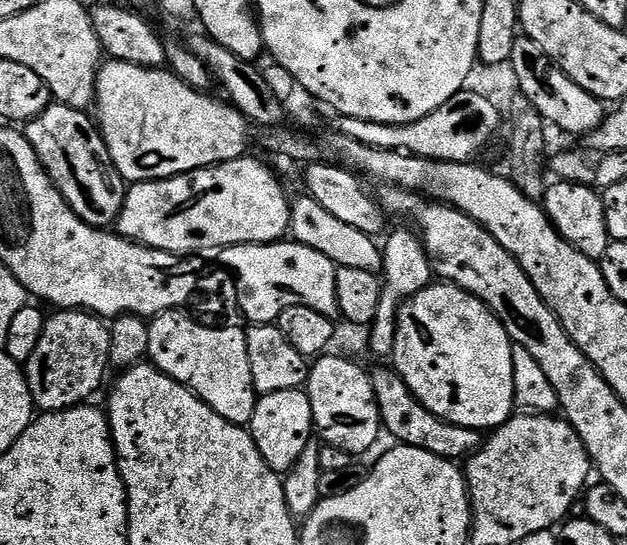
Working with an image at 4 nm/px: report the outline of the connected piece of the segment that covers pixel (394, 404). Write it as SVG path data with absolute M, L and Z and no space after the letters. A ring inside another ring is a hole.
M394 369L372 370L370 376L375 396L379 402L379 418L382 426L386 434L388 431L395 438L396 444L425 449L425 453L433 453L437 457L452 461L466 460L484 446L485 439L480 432L471 427L453 425L449 421L437 418L429 409L425 409L425 405L421 405L421 401L412 393L409 385L405 385L398 371Z

